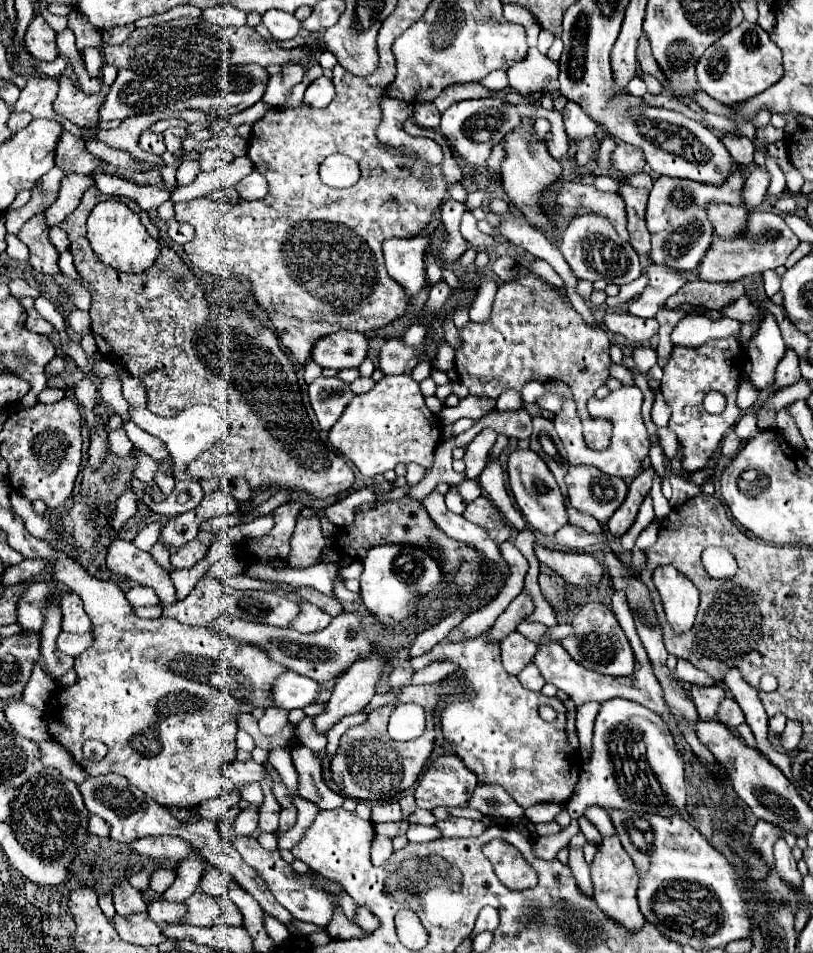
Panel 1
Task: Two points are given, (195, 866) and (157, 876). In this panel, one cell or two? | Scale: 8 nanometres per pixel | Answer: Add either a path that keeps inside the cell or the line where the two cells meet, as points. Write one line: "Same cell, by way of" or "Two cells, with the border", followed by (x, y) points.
Two cells, with the border (150, 888), (153, 889), (153, 892), (155, 892), (155, 894), (164, 894), (165, 891), (168, 890), (175, 882), (175, 878), (177, 877), (175, 868)

